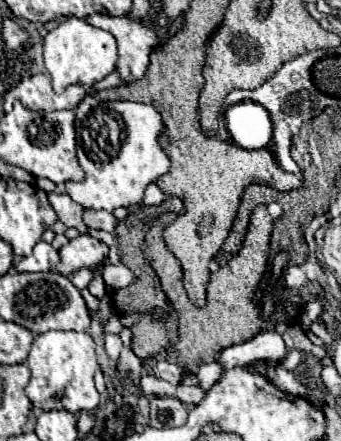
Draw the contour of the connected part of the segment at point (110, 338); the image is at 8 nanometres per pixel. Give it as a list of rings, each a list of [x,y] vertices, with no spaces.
[[[106,334],[104,338],[104,348],[106,353],[115,360],[118,360],[123,349],[122,341],[117,334]]]

